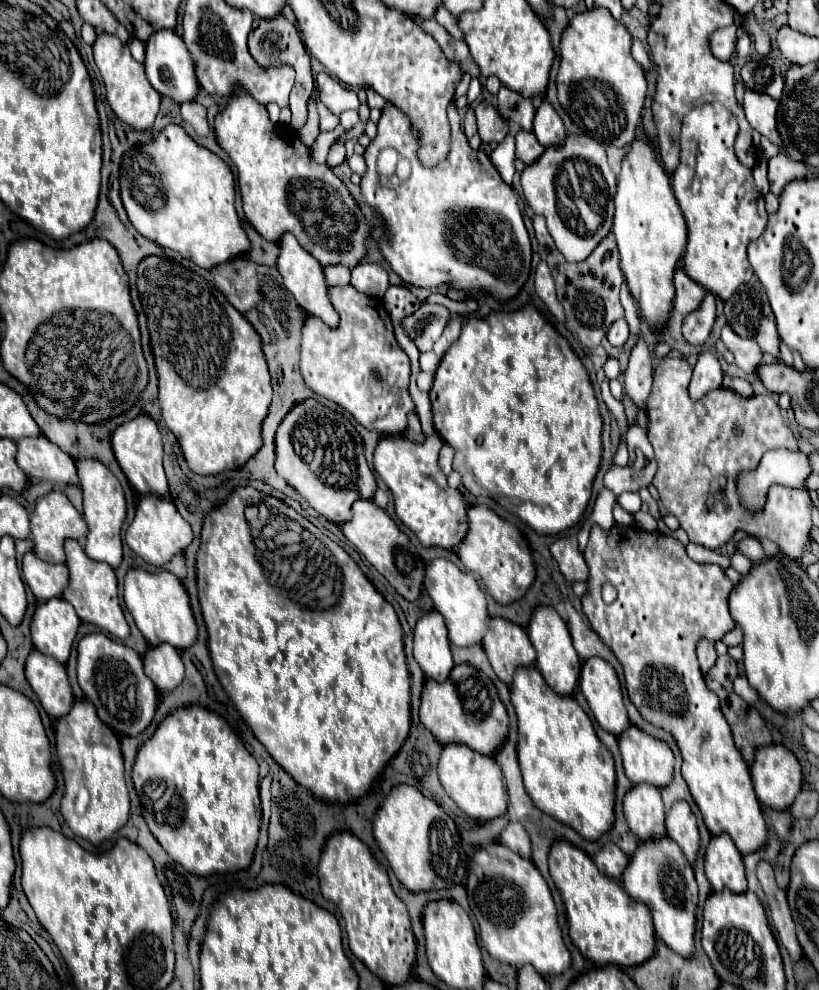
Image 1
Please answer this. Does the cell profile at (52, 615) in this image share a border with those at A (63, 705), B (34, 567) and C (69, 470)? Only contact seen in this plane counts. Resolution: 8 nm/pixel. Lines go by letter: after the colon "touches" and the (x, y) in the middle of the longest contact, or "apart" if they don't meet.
A: touches (48, 656)
B: touches (50, 598)
C: apart

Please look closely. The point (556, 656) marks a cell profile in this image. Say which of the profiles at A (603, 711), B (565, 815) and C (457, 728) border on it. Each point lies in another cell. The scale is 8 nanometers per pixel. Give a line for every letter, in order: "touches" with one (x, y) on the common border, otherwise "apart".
A: touches (579, 675)
B: touches (547, 683)
C: apart

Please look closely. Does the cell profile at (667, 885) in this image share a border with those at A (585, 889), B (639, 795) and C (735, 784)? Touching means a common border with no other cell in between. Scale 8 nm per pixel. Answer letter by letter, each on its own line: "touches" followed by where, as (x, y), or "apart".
A: touches (643, 904)
B: touches (652, 837)
C: apart

